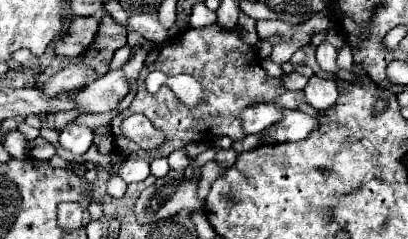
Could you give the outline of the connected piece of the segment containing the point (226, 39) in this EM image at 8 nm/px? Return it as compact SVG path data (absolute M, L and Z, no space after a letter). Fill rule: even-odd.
M210 24L204 28L188 28L182 34L178 34L178 40L170 42L160 50L160 56L156 58L156 62L152 62L142 70L138 80L138 94L128 108L128 114L144 114L154 124L156 130L164 132L166 142L158 150L136 150L136 142L128 140L120 132L124 114L116 116L110 128L116 134L114 136L116 148L124 158L132 158L138 154L140 158L150 162L152 158L168 156L170 152L182 148L184 142L208 142L220 136L230 136L232 142L244 140L246 132L242 130L242 112L248 106L272 102L284 92L286 92L286 86L282 78L268 78L268 74L264 72L264 68L256 58L256 50L248 46L236 30L226 30L218 24ZM152 70L164 70L168 76L184 74L192 70L192 76L196 76L196 80L204 88L202 104L198 104L196 108L186 108L176 98L176 94L172 94L168 86L162 86L156 94L148 94L148 90L144 88L144 80Z

